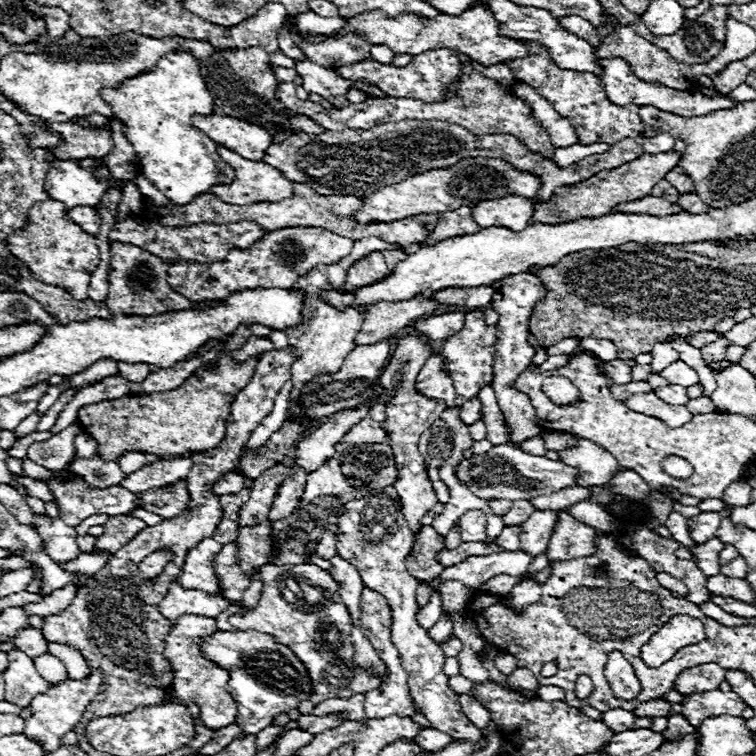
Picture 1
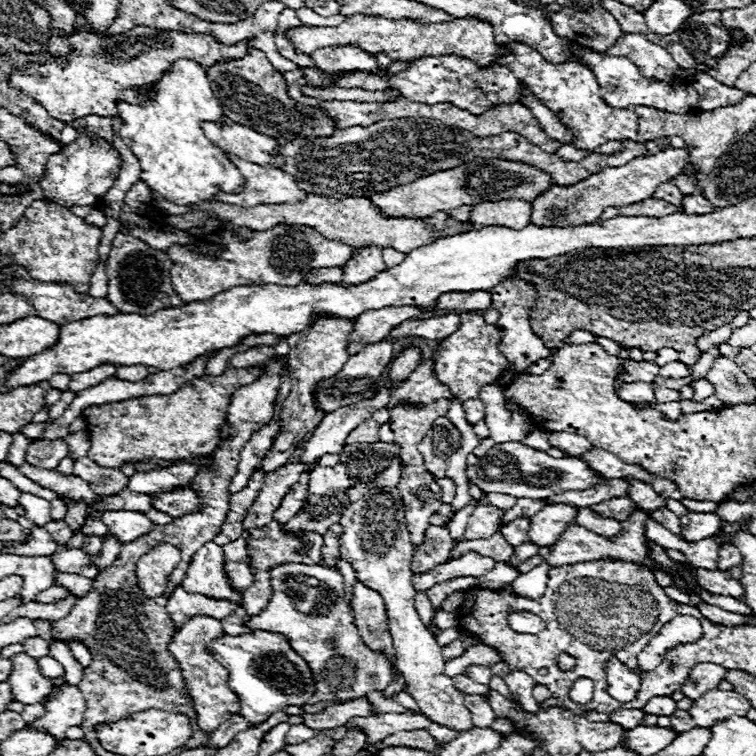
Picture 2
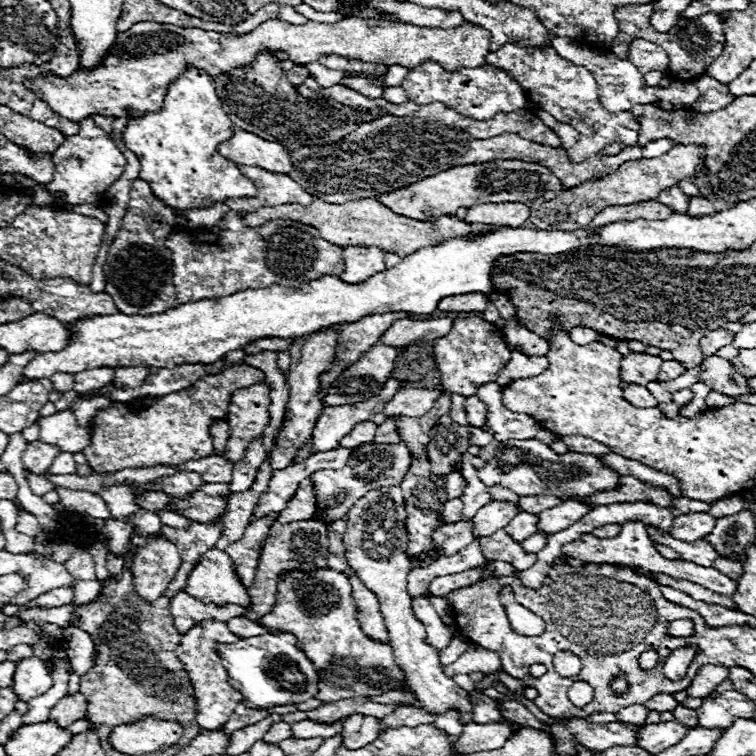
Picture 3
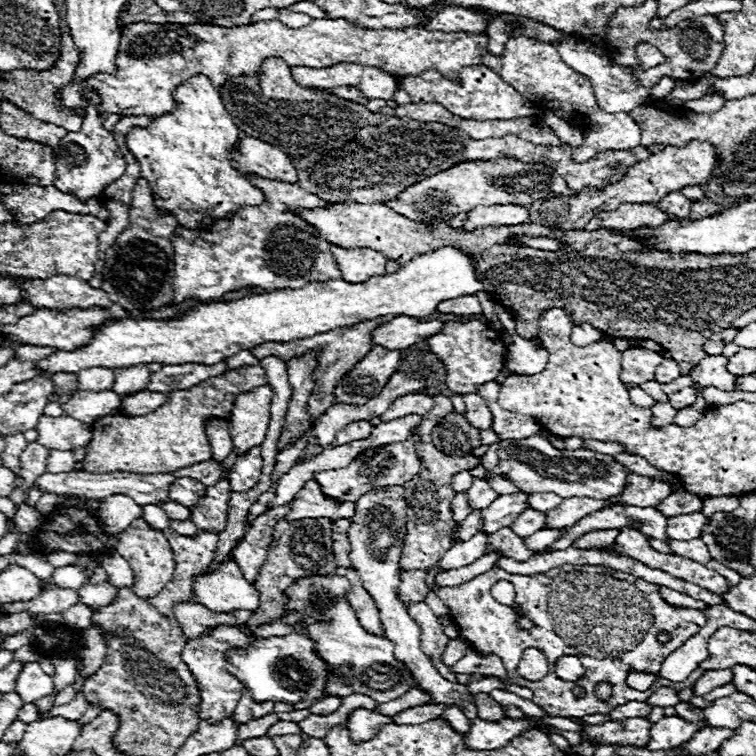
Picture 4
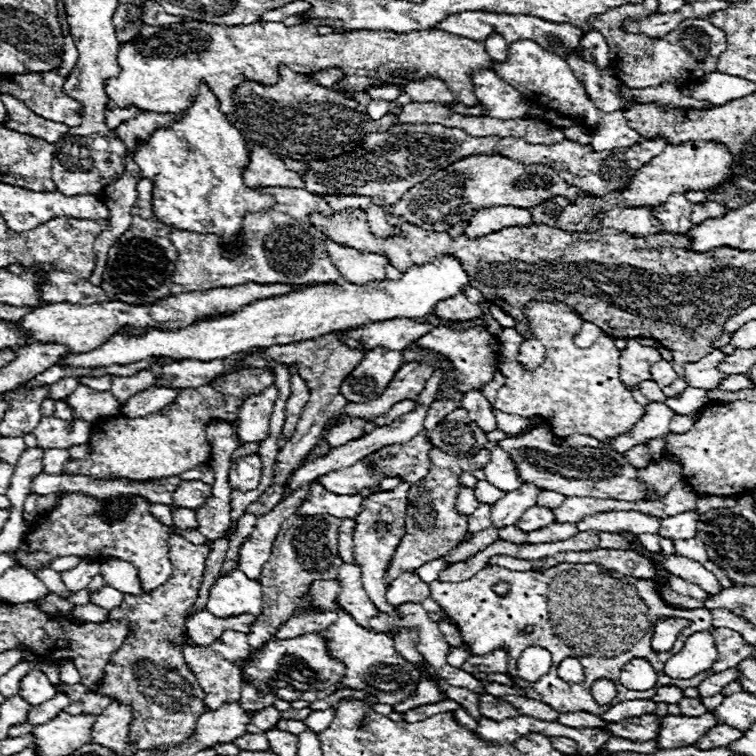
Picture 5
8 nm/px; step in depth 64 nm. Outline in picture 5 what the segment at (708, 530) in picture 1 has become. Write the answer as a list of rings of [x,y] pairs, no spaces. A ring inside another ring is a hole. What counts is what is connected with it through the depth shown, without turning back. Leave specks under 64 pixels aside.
[[[682,512],[676,516],[662,518],[658,536],[670,538],[670,540],[680,540],[680,538],[694,538],[696,536],[696,512]]]

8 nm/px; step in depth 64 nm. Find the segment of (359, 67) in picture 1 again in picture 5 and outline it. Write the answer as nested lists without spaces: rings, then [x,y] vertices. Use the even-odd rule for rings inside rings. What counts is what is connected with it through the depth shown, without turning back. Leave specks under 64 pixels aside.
[[[484,70],[474,74],[474,88],[476,98],[486,104],[486,114],[494,118],[522,118],[528,110],[528,100],[512,88],[508,82],[504,82],[498,74]],[[424,78],[418,82],[410,82],[408,86],[404,86],[404,92],[410,94],[412,102],[438,102],[438,104],[458,102],[450,94],[446,84],[442,84],[442,80],[438,78]]]

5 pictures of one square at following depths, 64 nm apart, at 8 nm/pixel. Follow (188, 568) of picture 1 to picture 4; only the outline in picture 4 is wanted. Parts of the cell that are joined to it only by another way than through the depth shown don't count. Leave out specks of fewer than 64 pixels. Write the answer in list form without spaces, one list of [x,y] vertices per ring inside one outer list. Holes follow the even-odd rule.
[[[230,558],[214,574],[202,574],[194,582],[196,600],[214,612],[250,610],[260,606],[260,594],[240,572],[238,564]]]

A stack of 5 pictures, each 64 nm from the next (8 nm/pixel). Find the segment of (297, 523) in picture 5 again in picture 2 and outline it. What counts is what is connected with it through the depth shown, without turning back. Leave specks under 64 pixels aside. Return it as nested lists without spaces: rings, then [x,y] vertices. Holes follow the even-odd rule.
[[[272,520],[270,524],[266,524],[262,528],[252,530],[252,538],[248,540],[248,550],[250,550],[250,556],[252,556],[254,584],[248,590],[244,590],[244,602],[240,604],[248,612],[248,616],[260,614],[268,604],[268,600],[272,596],[272,586],[270,586],[270,570],[272,568],[282,566],[282,564],[308,564],[308,566],[320,564],[322,546],[324,546],[322,534],[310,532],[310,530],[290,534],[290,532],[284,532],[282,524],[276,522],[276,520]]]

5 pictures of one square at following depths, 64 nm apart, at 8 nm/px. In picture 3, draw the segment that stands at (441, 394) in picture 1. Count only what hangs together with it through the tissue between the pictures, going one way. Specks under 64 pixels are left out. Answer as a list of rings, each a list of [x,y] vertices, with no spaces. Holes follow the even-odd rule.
[[[406,386],[406,390],[400,390],[384,408],[386,418],[396,418],[396,416],[424,416],[434,402],[438,400],[440,392],[428,390],[428,388],[416,388],[416,386]]]

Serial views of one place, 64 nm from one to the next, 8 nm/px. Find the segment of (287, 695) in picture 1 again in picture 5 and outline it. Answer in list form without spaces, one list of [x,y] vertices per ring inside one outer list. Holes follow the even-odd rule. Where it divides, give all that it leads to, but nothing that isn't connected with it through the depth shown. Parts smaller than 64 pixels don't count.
[[[318,634],[274,640],[264,644],[264,650],[252,654],[244,664],[244,676],[254,684],[262,686],[268,680],[274,682],[274,692],[282,700],[306,700],[314,702],[316,698],[326,698],[340,688],[340,682],[346,674],[346,666],[328,654],[326,638]]]

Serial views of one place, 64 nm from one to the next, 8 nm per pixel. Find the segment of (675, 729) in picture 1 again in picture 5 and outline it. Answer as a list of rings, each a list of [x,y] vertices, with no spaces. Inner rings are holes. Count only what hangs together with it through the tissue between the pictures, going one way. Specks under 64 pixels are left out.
[[[684,696],[684,702],[680,702],[678,706],[680,706],[684,716],[700,716],[700,714],[706,712],[706,706],[702,704],[700,696],[696,696],[696,698],[686,698]]]

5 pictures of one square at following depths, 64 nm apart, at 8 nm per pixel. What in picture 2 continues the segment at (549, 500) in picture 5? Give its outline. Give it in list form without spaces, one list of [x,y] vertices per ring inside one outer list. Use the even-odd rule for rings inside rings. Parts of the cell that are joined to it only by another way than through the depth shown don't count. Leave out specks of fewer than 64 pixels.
[[[520,498],[510,510],[508,510],[508,520],[518,518],[518,516],[534,516],[536,512],[540,512],[542,508],[546,508],[548,504],[542,500],[534,500],[534,498]]]

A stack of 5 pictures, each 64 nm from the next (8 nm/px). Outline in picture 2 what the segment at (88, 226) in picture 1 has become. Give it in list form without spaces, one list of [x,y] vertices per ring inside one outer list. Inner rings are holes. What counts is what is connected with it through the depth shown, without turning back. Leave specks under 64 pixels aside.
[[[80,206],[78,207],[72,207],[73,213],[80,213],[80,218],[83,220],[86,220],[88,224],[96,224],[96,226],[104,226],[106,224],[106,216],[100,212],[100,210],[96,210],[93,206]]]

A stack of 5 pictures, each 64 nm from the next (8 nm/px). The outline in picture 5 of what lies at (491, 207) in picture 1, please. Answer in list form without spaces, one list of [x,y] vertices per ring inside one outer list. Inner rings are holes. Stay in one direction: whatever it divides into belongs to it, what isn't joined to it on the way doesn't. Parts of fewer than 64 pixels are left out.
[[[496,206],[488,210],[478,210],[472,218],[470,224],[464,230],[466,238],[482,238],[484,234],[498,232],[502,228],[512,228],[512,226],[530,226],[532,216],[528,210],[512,208],[512,206]]]

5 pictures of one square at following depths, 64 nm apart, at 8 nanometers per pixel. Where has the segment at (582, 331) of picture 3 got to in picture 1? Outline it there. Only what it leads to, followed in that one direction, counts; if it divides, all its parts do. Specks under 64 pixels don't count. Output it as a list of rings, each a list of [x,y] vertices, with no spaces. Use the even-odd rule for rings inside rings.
[[[566,338],[555,346],[546,347],[545,350],[548,356],[560,355],[563,353],[570,354],[573,353],[576,348],[578,348],[578,344],[580,344],[582,340],[584,340],[584,338]]]

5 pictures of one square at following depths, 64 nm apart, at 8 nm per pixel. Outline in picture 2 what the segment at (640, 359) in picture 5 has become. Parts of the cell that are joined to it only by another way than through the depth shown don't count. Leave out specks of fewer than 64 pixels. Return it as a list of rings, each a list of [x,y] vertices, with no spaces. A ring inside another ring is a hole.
[[[624,360],[624,374],[620,376],[622,382],[646,382],[652,384],[658,376],[660,366],[656,362],[636,362],[636,360]]]

